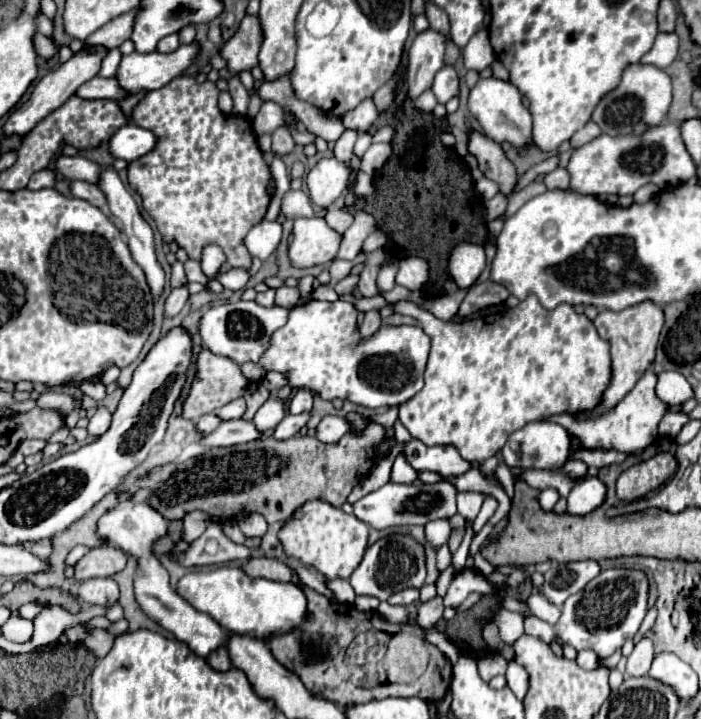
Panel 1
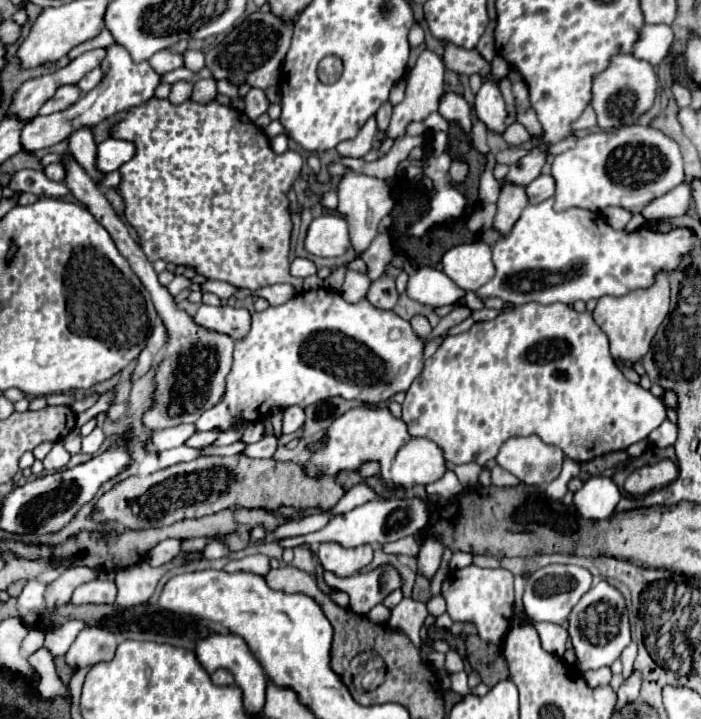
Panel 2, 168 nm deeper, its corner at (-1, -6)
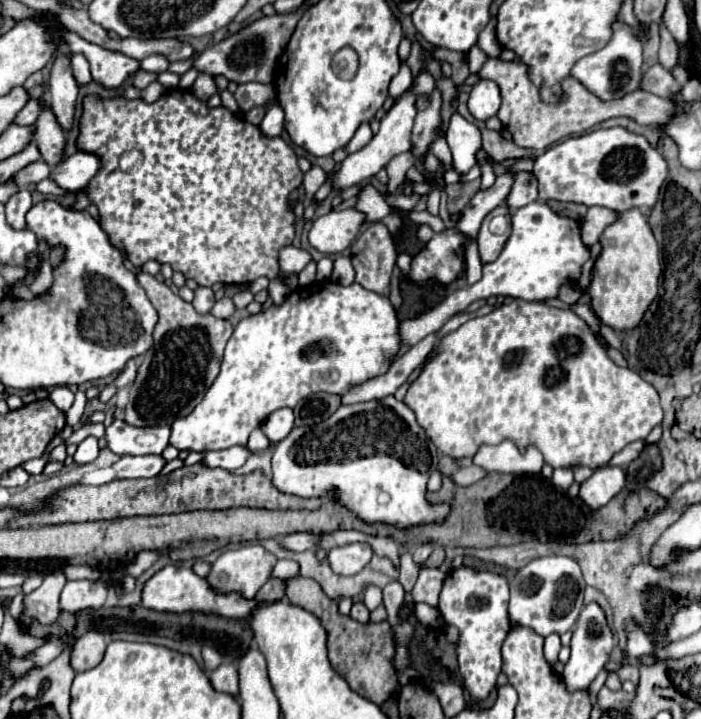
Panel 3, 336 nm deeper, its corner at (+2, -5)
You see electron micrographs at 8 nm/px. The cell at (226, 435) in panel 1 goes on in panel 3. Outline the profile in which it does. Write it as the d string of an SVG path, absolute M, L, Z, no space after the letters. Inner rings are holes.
M139 455L139 457L121 457L113 467L119 471L119 477L157 477L167 465L163 455Z

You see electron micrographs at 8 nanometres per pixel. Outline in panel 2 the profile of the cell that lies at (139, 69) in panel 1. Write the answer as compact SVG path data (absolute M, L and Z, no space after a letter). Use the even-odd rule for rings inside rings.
M112 44L106 46L108 56L104 56L104 64L100 64L104 78L102 82L88 92L88 96L82 96L76 104L72 104L70 108L56 112L56 114L48 114L48 116L34 116L20 132L20 144L24 152L38 152L42 148L54 146L62 140L66 140L66 136L80 128L80 126L94 126L98 122L102 122L104 118L128 110L132 106L144 104L146 100L150 100L154 96L156 86L160 84L160 74L156 74L152 70L152 66L148 62L138 62L134 64L128 56L128 52L124 48L120 48L120 44Z

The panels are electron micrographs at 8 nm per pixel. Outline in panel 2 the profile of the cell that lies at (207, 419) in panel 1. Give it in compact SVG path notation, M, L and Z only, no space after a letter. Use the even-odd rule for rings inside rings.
M180 424L176 428L166 428L166 430L152 430L150 440L146 442L146 452L162 452L168 448L182 446L190 436L194 434L192 424Z

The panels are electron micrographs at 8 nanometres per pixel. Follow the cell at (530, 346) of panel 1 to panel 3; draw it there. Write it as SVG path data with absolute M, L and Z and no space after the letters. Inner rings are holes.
M515 299L509 305L501 305L499 309L491 311L489 315L483 317L473 317L465 325L461 325L457 331L447 333L445 337L439 339L435 345L431 357L423 363L419 377L411 383L407 395L405 395L405 405L415 411L417 423L425 429L427 437L435 443L437 451L455 459L461 457L473 457L481 445L497 445L503 439L513 439L519 447L525 445L535 445L543 457L545 463L549 463L553 469L557 467L577 467L577 465L587 465L587 467L601 467L605 465L617 451L621 451L625 445L645 439L655 425L663 421L663 409L659 403L659 395L653 385L649 385L641 375L637 375L631 369L617 367L607 351L601 347L597 337L591 333L587 323L577 317L571 309L557 309L547 303L525 303L523 299Z

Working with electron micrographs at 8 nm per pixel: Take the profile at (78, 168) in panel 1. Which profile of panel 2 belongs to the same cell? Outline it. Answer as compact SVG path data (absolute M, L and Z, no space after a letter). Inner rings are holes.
M48 164L44 168L44 174L54 182L64 182L64 166L62 164Z

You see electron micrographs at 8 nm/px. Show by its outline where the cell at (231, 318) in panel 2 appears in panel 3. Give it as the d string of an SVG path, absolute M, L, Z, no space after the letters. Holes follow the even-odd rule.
M199 287L199 289L195 291L193 307L195 307L199 313L207 315L207 313L211 313L213 305L215 305L215 299L213 299L213 291L211 291L211 287Z

